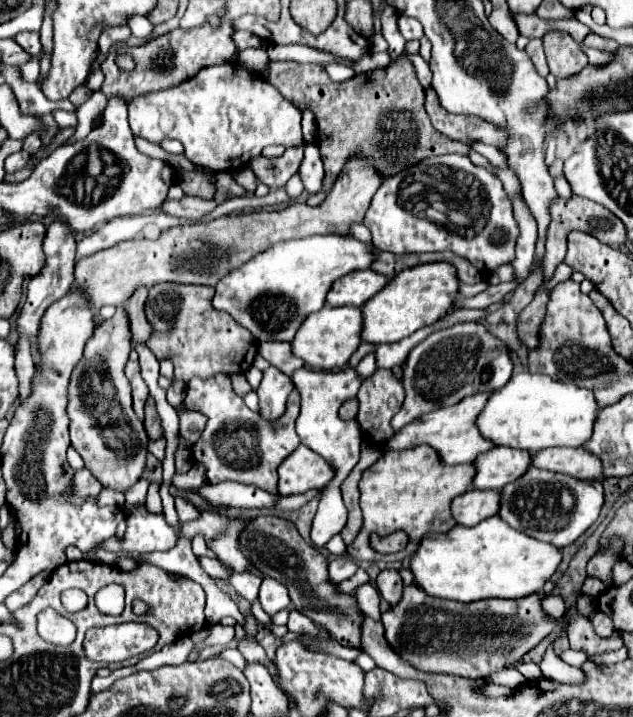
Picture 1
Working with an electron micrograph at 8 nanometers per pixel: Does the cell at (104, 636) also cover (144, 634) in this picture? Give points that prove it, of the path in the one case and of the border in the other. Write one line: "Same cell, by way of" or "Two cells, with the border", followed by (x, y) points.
Same cell, by way of (124, 635)

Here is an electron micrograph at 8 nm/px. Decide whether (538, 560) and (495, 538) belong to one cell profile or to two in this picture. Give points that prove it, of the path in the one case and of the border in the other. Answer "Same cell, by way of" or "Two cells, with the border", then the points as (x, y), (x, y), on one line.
Same cell, by way of (526, 565)

